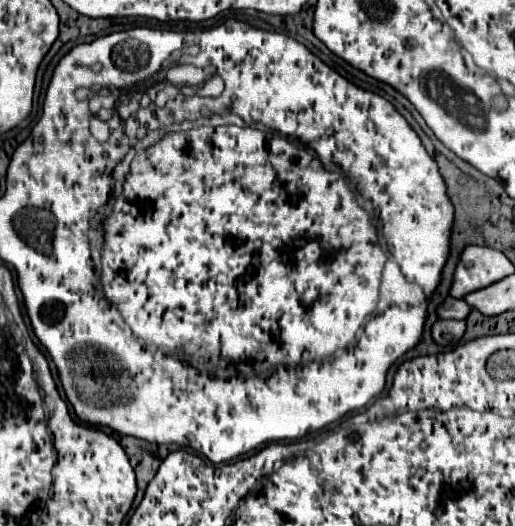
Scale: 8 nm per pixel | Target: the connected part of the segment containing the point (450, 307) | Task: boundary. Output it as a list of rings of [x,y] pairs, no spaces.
[[[447,297],[447,299],[437,307],[437,317],[439,317],[439,319],[465,319],[469,311],[471,311],[471,307],[467,307],[467,303],[465,303],[463,299]]]

